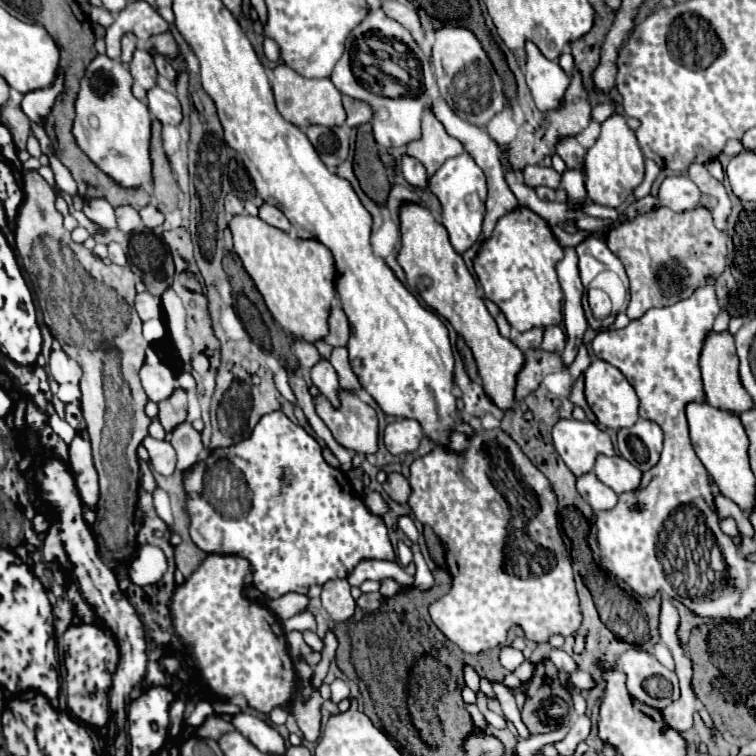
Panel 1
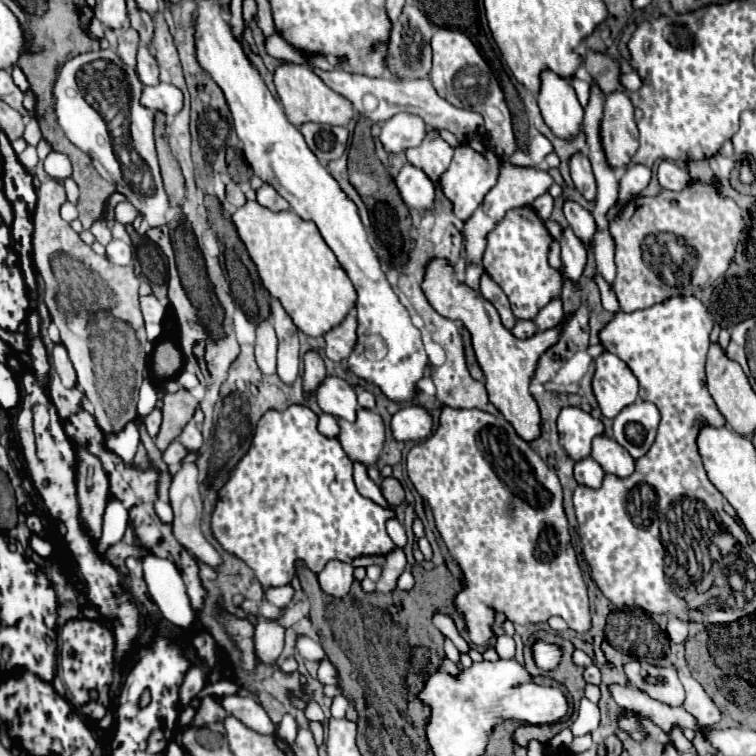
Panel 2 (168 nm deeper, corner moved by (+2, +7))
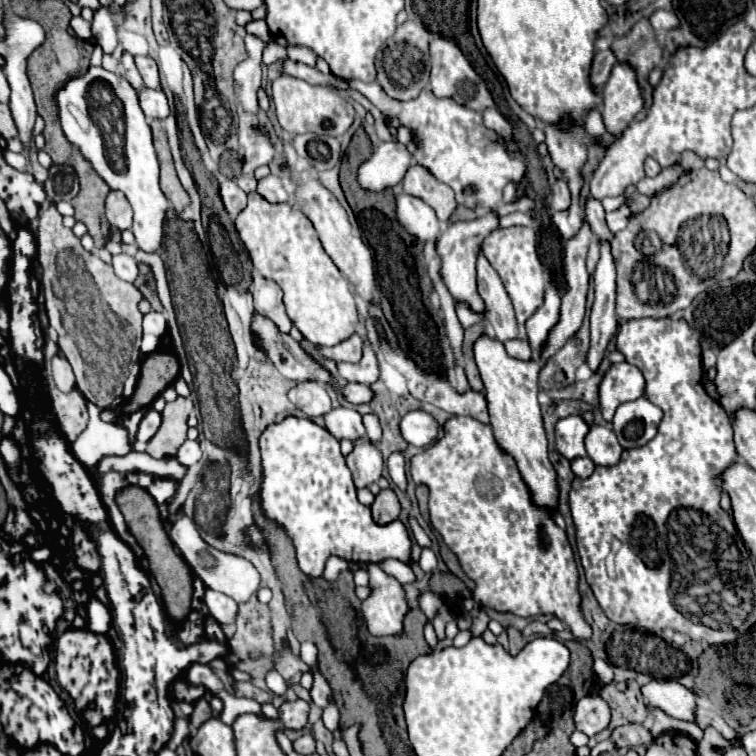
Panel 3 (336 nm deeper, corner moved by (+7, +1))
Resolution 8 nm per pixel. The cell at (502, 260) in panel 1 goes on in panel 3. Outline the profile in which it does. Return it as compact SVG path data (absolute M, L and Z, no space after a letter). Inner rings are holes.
M511 226L511 228L497 228L493 230L483 242L483 254L495 272L501 276L503 286L513 302L515 316L519 326L541 306L547 286L547 271L537 254L538 235L532 228L525 226Z

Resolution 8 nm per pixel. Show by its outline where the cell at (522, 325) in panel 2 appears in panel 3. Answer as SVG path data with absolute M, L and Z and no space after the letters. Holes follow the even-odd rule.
M515 338L515 340L507 340L505 342L505 348L507 348L507 354L513 356L513 358L519 358L519 360L529 360L531 358L531 344L523 338Z

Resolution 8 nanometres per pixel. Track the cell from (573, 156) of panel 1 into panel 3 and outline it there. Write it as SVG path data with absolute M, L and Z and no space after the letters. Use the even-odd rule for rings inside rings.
M587 196L583 210L585 210L585 220L589 222L593 234L595 234L599 240L601 240L601 238L609 238L609 240L611 240L613 234L609 232L609 228L607 228L607 224L605 224L605 210L603 210L601 202L595 200L593 196Z

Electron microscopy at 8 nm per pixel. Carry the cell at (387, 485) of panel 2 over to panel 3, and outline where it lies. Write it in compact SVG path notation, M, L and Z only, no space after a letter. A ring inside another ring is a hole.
M389 488L389 490L381 490L375 496L375 502L371 504L371 510L373 510L373 520L377 524L389 524L389 522L397 520L401 506L399 506L399 500L397 500L395 492Z

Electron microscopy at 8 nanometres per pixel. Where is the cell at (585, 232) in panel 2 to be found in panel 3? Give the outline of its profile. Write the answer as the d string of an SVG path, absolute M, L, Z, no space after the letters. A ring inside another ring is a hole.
M557 180L555 186L551 188L551 208L555 212L567 210L571 206L571 192L565 180Z

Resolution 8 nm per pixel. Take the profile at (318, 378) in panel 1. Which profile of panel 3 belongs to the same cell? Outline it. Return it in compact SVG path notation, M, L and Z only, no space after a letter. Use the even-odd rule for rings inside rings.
M345 406L333 408L325 416L325 428L337 438L347 438L347 440L357 440L365 436L365 428L361 422L361 414L357 410L347 410Z

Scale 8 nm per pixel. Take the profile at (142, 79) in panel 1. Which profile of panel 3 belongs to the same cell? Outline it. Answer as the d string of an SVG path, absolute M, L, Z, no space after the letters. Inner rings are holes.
M135 56L135 66L137 66L147 88L159 88L159 74L157 74L157 64L153 58Z

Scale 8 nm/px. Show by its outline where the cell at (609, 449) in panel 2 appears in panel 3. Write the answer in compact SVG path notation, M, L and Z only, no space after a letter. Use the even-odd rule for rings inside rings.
M591 426L585 438L585 448L597 466L615 466L623 454L611 426Z

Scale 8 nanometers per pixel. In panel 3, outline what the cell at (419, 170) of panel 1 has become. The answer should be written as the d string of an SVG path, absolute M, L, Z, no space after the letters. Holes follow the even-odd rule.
M397 194L397 220L409 230L409 234L417 236L421 242L439 238L439 218L433 214L433 208L425 204L421 198L411 194Z

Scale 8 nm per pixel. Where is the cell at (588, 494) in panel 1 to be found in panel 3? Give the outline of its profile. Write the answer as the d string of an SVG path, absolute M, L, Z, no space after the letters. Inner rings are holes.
M585 456L585 458L575 458L571 462L571 468L573 468L577 478L589 478L593 474L593 470L595 470L595 464L593 464L591 458Z

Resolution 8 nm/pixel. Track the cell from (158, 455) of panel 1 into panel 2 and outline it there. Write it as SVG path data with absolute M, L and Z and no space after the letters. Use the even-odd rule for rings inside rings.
M172 442L162 456L164 456L164 462L166 462L168 466L176 468L176 466L182 462L182 456L186 456L186 448L184 448L180 442Z

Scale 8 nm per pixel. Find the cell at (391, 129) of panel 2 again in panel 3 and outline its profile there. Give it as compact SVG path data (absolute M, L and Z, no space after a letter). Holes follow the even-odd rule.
M383 142L373 156L359 168L359 184L365 190L383 190L401 182L413 162L407 146L401 142Z

